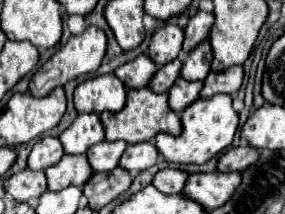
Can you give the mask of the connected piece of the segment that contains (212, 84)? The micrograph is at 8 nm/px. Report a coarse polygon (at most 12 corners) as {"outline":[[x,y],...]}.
{"outline":[[242,67],[208,73],[200,97],[236,93],[242,85]]}

